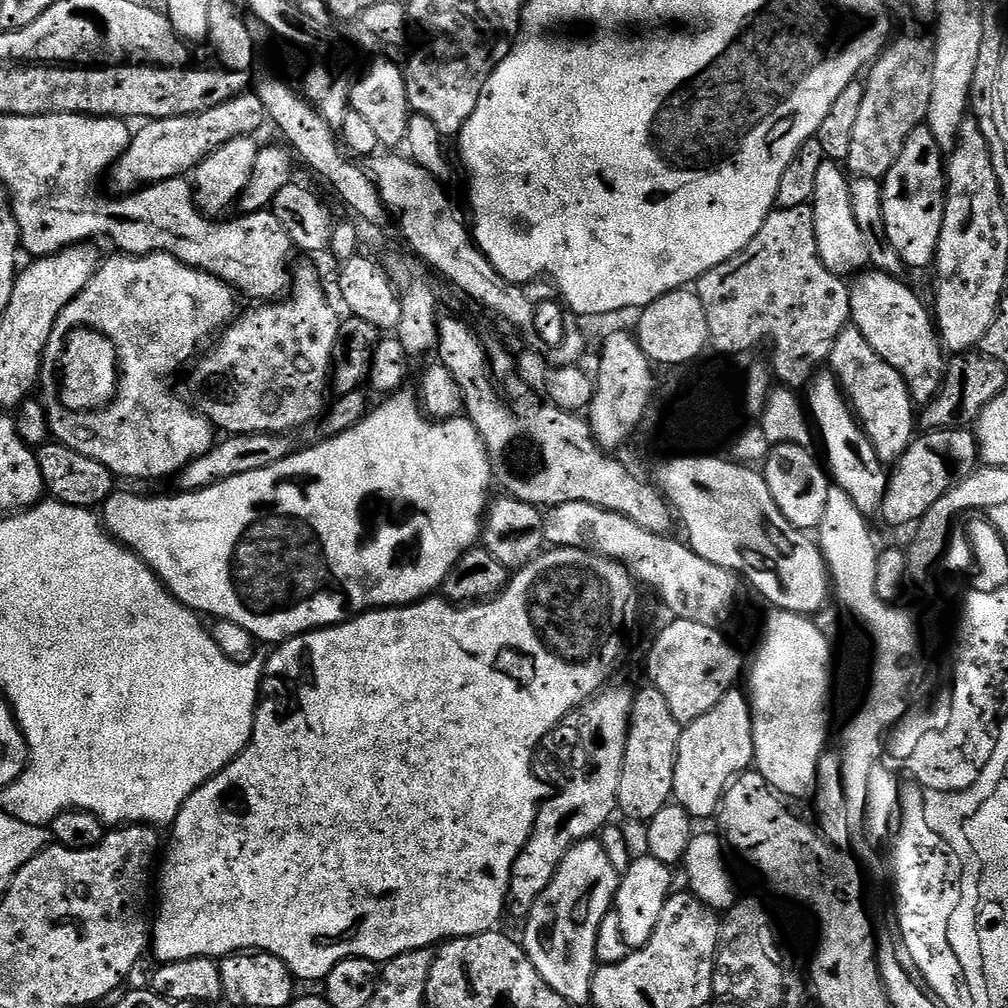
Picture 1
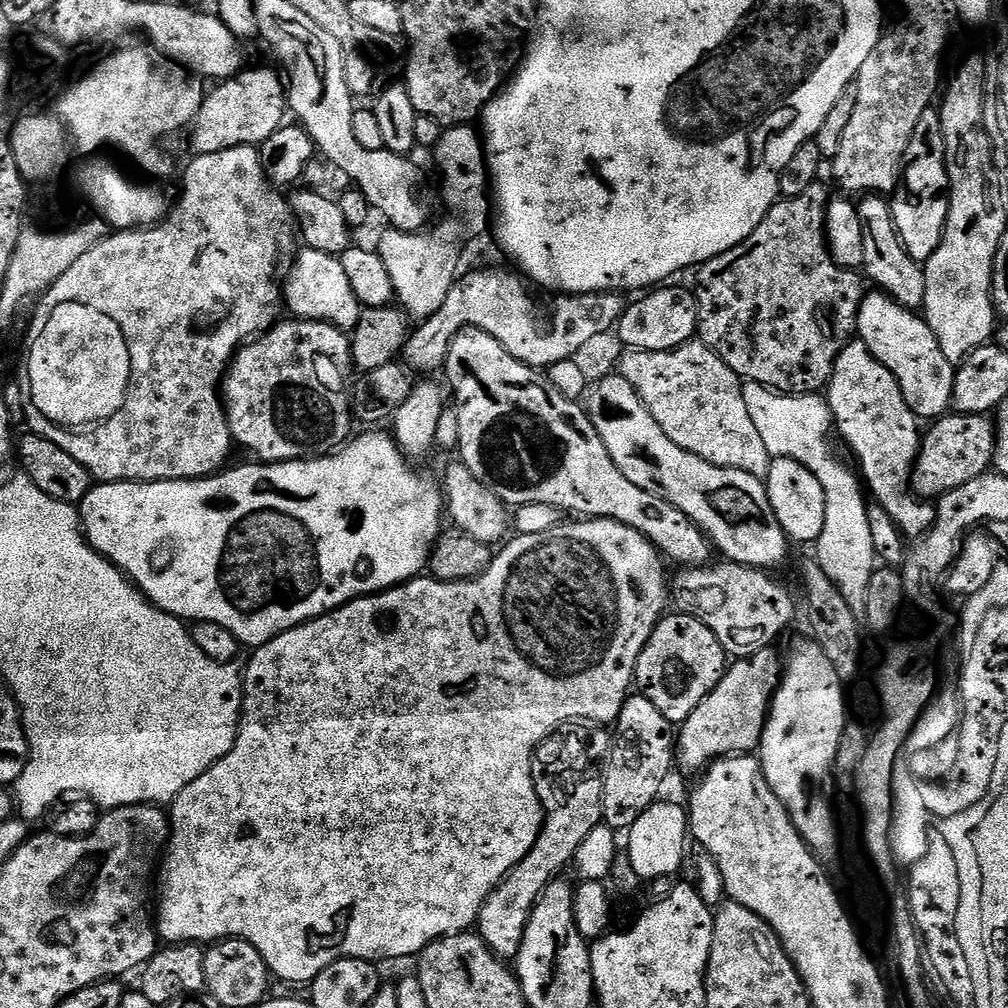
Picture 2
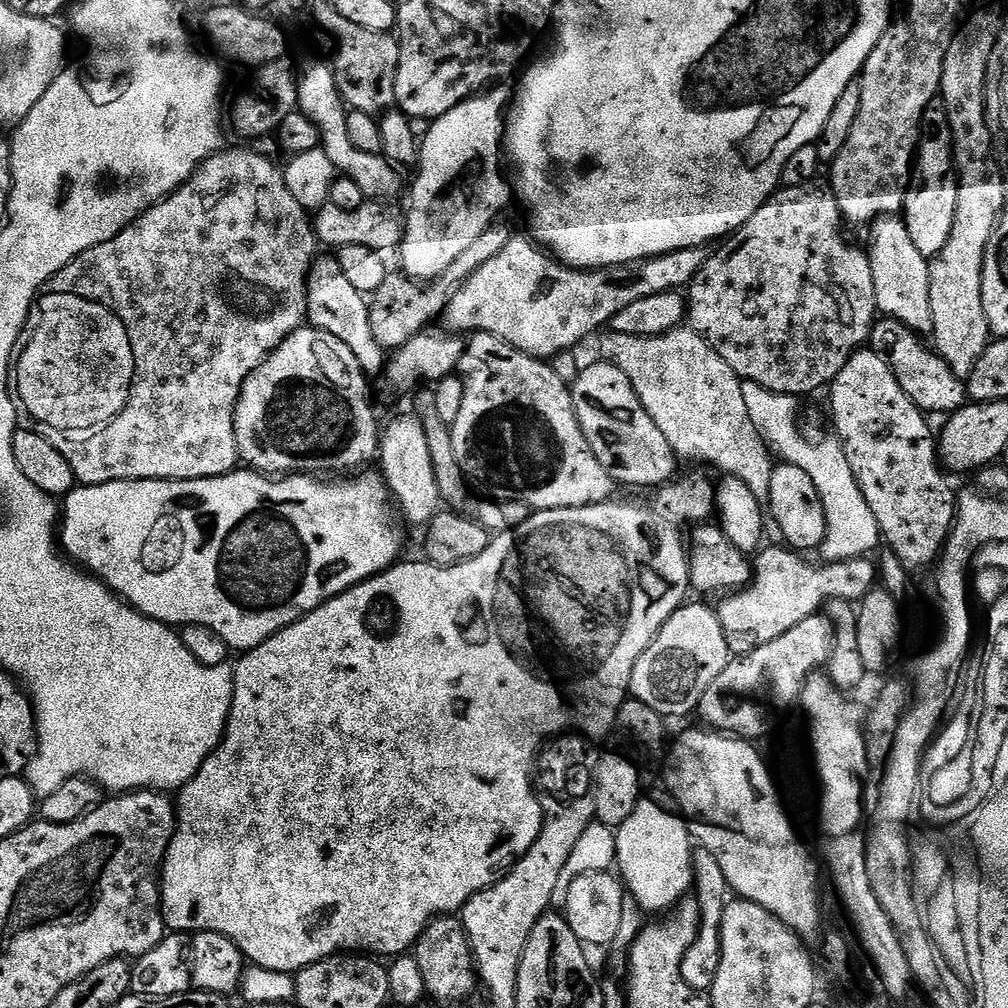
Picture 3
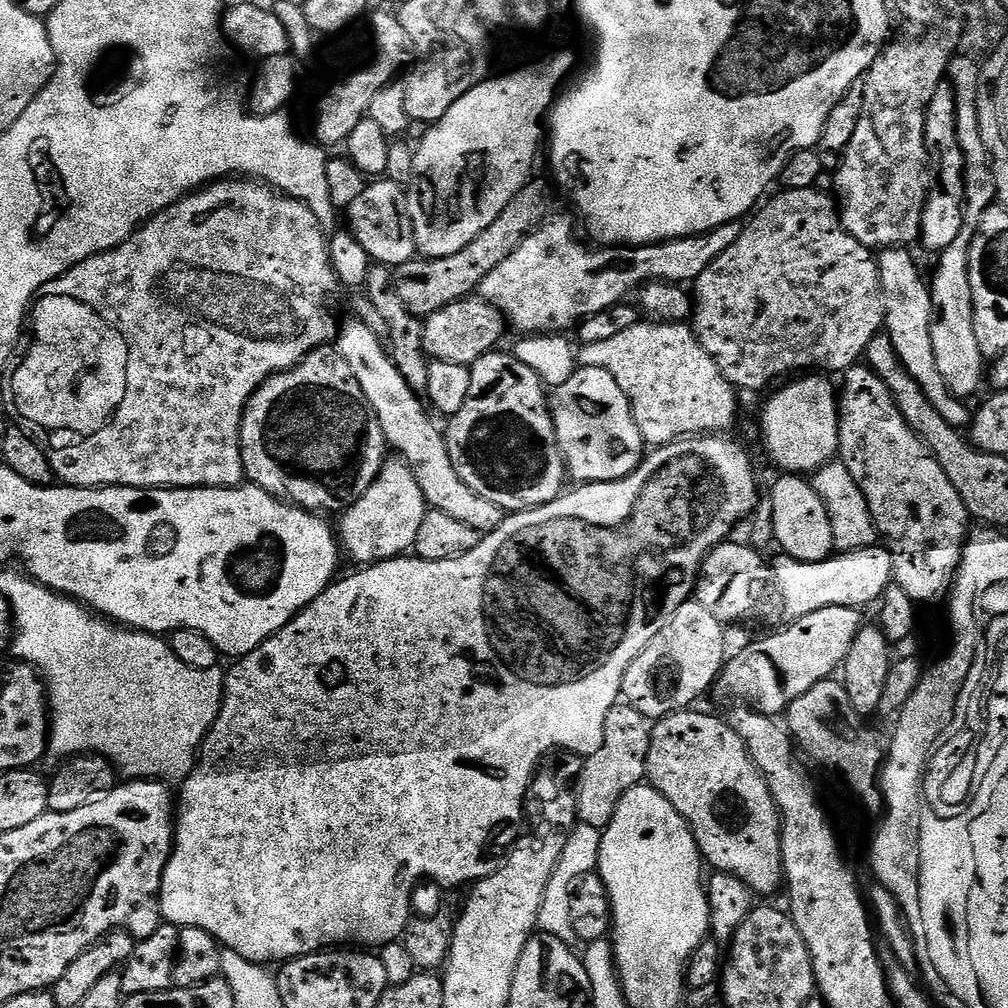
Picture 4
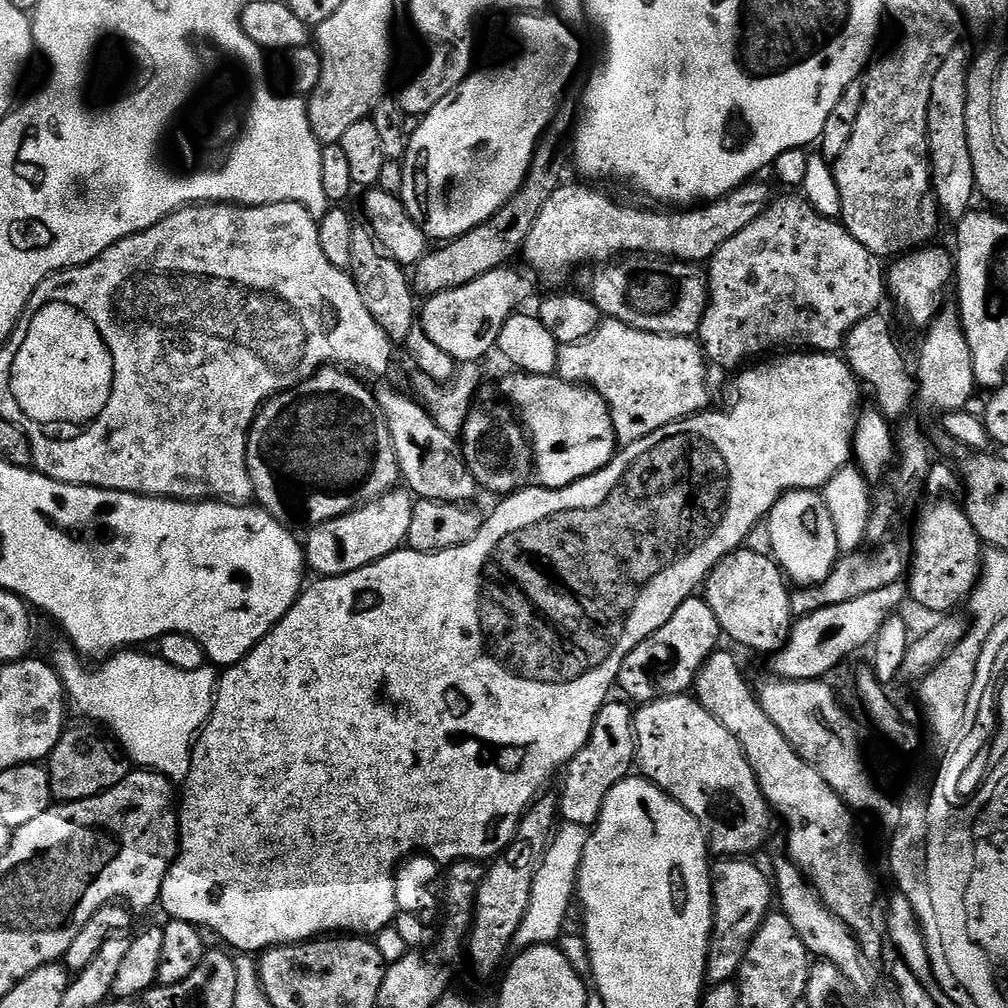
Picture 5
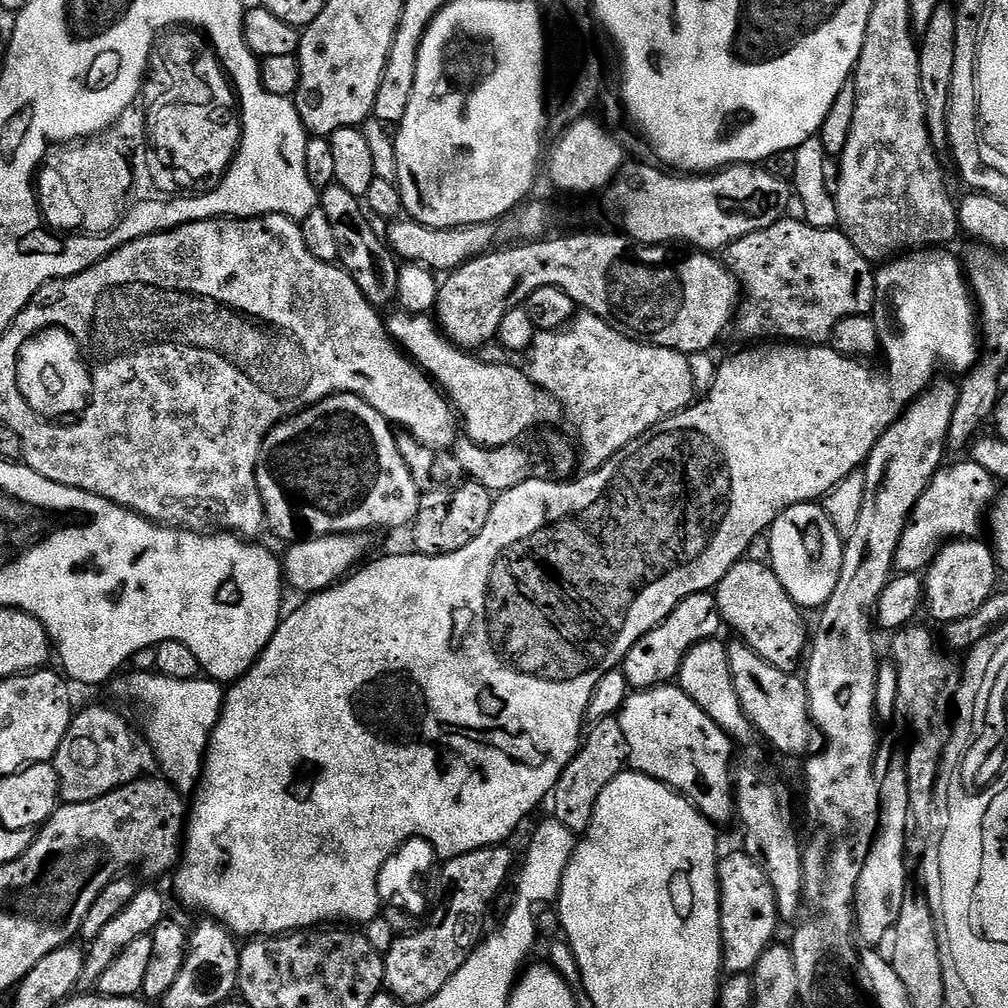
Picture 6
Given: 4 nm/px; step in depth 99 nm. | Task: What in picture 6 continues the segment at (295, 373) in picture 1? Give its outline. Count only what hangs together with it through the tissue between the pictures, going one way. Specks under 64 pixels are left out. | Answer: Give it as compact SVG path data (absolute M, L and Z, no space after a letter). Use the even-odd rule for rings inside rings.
M345 392L309 404L303 412L275 424L262 442L256 467L267 531L292 542L298 534L342 536L368 534L371 528L407 529L418 514L422 488L410 474L410 466L406 466L396 445L397 439L393 425L374 406Z

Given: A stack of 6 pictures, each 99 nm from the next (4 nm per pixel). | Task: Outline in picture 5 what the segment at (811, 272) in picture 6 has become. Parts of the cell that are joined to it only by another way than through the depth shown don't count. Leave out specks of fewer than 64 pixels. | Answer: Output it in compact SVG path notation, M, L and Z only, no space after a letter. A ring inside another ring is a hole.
M796 194L784 195L788 196L773 199L761 216L754 218L746 230L738 230L707 261L708 305L700 323L698 343L705 357L720 368L740 370L749 362L781 350L839 353L848 331L864 318L877 315L880 303L886 300L886 272L883 267L880 269L881 257L866 250L858 238L844 229L843 223L816 213L806 199Z

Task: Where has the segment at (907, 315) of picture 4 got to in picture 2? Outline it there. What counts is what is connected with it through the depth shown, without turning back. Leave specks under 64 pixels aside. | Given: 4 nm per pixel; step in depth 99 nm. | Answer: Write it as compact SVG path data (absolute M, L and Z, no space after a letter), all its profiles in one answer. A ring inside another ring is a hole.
M868 194L859 201L858 218L862 224L862 241L865 246L865 260L862 272L869 281L873 280L879 291L887 293L907 308L920 310L926 298L926 278L921 261L910 258L900 241L898 230L894 226L891 203L883 195Z

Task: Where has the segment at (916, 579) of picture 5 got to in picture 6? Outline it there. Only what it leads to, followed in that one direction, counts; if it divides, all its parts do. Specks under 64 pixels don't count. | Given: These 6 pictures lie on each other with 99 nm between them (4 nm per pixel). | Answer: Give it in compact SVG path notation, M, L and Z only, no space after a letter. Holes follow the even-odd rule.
M980 538L953 540L941 548L926 569L923 577L926 612L929 612L940 626L958 622L958 618L966 618L966 614L974 614L974 610L978 610L978 606L991 599L997 591L996 556L991 547L982 541Z

